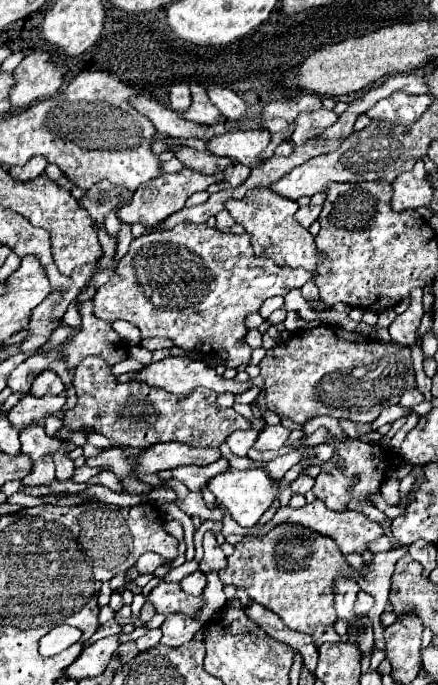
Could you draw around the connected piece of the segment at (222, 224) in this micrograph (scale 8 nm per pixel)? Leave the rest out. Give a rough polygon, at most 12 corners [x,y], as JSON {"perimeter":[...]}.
{"perimeter":[[221,211],[215,215],[217,229],[231,231],[235,219],[229,211]]}

